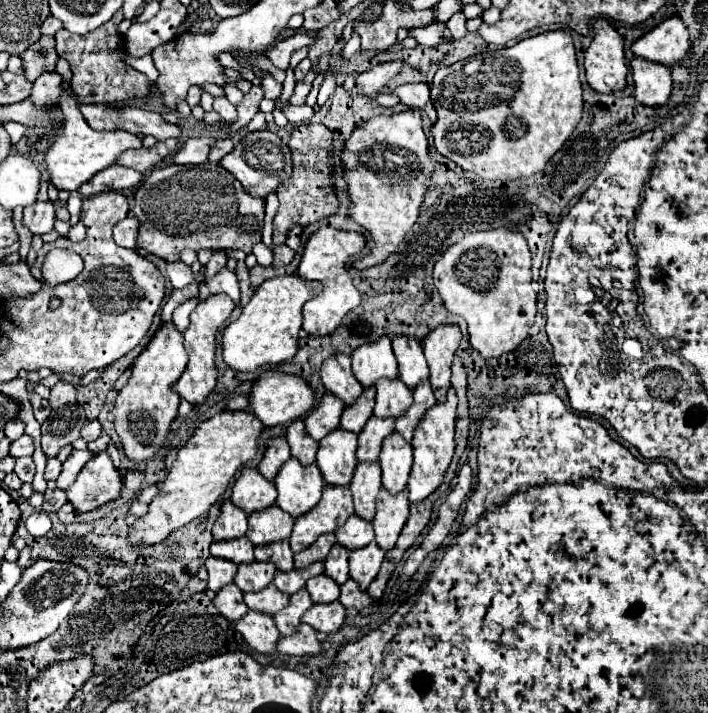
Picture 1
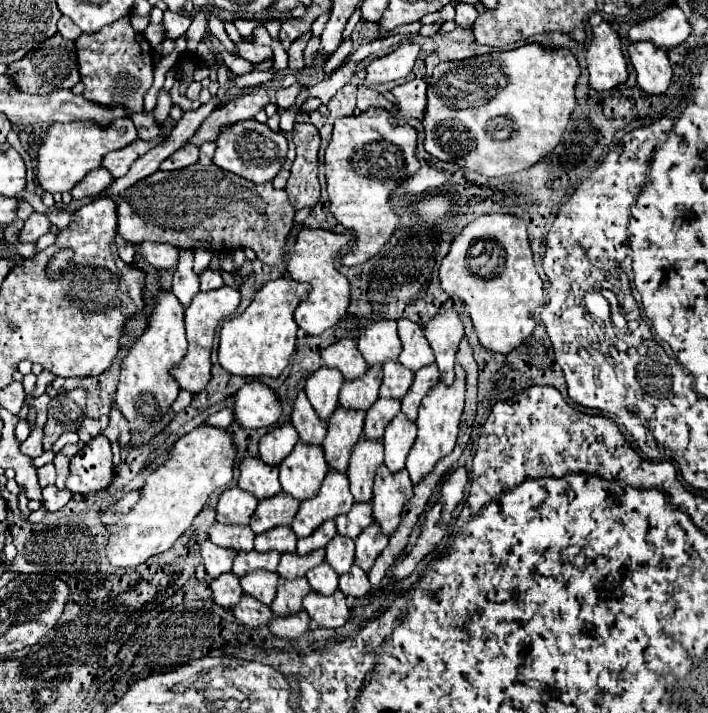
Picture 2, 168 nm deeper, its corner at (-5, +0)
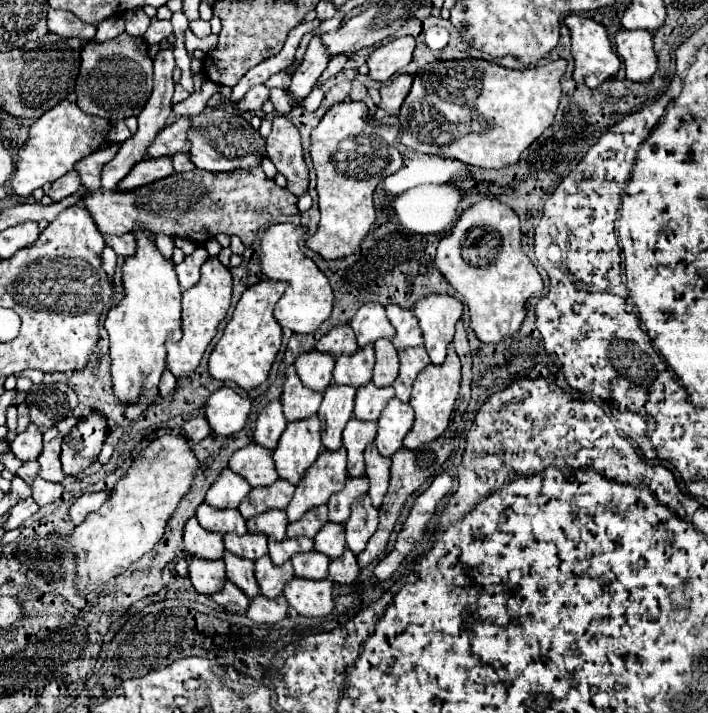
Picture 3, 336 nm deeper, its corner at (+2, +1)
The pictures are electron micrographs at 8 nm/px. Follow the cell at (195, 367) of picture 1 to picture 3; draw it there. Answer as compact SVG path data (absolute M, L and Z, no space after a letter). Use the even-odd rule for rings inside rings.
M208 258L202 264L202 276L196 286L190 290L182 292L182 340L180 342L166 342L168 348L168 368L176 378L186 378L190 376L196 366L200 364L208 344L216 336L218 324L226 318L228 306L230 306L230 296L232 296L232 278L228 268L218 260L218 258Z

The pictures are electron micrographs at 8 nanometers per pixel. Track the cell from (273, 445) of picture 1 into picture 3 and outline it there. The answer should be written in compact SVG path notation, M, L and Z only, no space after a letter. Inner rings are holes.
M272 400L264 406L264 410L260 412L258 420L256 420L256 430L254 430L254 442L274 450L278 444L278 438L282 436L284 428L286 428L288 420L284 418L282 412L282 402L280 400Z

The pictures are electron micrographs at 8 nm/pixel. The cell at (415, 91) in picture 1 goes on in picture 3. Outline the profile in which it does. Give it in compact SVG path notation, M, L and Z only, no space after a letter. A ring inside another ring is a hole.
M400 74L390 84L382 86L380 88L382 100L378 104L378 110L382 114L396 116L402 102L404 102L404 98L406 98L406 94L408 94L408 90L410 90L410 86L412 86L412 76L408 76L408 74Z

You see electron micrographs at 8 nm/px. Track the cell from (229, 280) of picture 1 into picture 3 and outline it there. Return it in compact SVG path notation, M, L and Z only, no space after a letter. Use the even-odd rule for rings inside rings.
M196 248L190 256L184 258L184 262L180 262L176 266L182 290L192 288L198 282L198 278L200 278L200 266L202 266L202 262L206 262L206 258L208 258L208 252L204 248Z

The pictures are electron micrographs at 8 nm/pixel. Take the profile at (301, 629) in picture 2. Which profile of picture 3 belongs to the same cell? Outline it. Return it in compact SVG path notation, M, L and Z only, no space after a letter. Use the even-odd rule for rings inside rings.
M256 596L250 600L248 618L258 624L276 624L288 616L288 602L284 596L268 600L264 596Z

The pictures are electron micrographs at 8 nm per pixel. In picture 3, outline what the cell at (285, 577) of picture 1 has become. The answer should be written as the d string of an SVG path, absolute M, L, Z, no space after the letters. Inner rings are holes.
M268 538L268 554L276 566L288 562L292 558L292 554L296 554L296 552L300 552L296 538L284 538L284 540Z

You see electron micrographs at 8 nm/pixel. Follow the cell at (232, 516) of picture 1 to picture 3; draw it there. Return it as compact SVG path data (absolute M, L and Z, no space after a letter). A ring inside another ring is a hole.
M224 468L218 476L218 480L208 488L206 502L216 508L238 508L240 500L248 494L250 484L234 474L230 468Z

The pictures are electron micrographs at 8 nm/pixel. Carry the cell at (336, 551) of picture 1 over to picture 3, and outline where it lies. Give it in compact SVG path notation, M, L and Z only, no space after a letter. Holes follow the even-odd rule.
M328 522L322 526L322 530L314 538L314 550L326 554L328 558L336 558L340 552L344 552L344 526L336 522Z

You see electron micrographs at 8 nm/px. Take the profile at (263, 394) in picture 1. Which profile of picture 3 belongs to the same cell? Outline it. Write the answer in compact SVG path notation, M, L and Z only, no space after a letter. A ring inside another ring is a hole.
M232 388L216 390L204 404L204 418L210 430L218 436L230 436L244 428L252 404L238 396Z

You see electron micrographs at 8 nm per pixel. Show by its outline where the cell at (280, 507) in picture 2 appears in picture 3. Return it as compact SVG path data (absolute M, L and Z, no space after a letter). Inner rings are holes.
M276 480L272 486L258 486L248 492L248 496L240 502L238 510L244 514L244 518L252 518L256 514L262 514L264 510L284 510L294 494L294 484L288 480Z

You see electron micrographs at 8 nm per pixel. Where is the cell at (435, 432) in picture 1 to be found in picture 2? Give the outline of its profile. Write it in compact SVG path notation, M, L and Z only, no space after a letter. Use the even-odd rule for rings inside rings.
M459 365L455 367L455 381L451 387L445 387L443 383L439 383L437 387L431 389L431 395L423 399L419 407L419 419L415 421L417 425L415 447L409 451L407 463L405 463L405 469L409 471L413 485L419 485L419 481L425 475L429 475L435 469L435 465L453 451L457 433L459 433L459 419L463 413L463 399L465 399L465 373Z

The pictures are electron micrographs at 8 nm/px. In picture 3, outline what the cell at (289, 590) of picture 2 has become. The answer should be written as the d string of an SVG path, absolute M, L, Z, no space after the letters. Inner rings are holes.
M266 554L254 562L254 576L258 580L260 594L264 594L266 598L278 598L282 594L284 582L288 582L288 578L294 576L292 562L284 562L282 566L274 566L270 556Z

